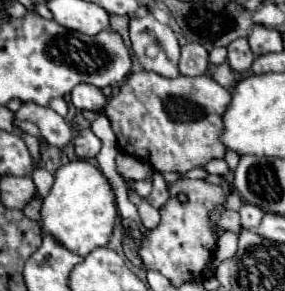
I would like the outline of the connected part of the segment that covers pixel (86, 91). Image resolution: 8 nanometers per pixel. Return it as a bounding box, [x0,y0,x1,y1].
[71,83,107,113]

